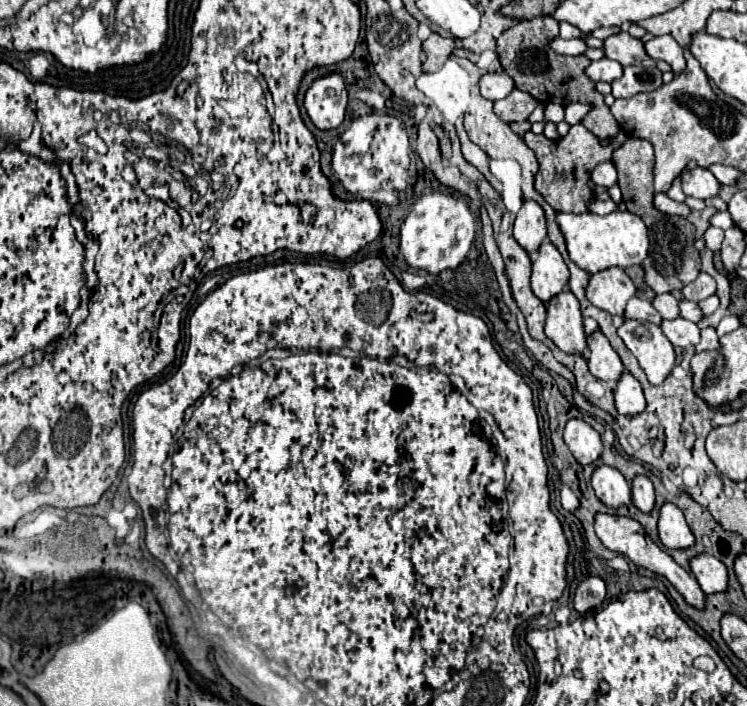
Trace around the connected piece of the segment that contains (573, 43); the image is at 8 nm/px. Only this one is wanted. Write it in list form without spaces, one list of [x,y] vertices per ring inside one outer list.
[[[557,37],[555,41],[551,41],[551,49],[553,47],[561,55],[581,55],[581,53],[585,53],[589,49],[585,45],[585,41],[581,41],[581,39],[561,39],[561,37]]]

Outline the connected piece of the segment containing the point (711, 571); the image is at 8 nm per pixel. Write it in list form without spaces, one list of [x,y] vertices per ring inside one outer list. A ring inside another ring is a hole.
[[[701,553],[701,555],[695,555],[689,561],[689,565],[703,593],[719,593],[727,589],[727,569],[717,557]]]

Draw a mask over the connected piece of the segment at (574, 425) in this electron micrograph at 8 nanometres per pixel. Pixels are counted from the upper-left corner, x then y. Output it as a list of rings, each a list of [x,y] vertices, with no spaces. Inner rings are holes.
[[[569,419],[567,421],[565,431],[563,431],[563,441],[567,443],[573,457],[581,465],[593,463],[603,451],[603,443],[601,443],[599,433],[583,419]]]

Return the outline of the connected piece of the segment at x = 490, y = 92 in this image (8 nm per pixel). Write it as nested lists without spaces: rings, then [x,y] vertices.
[[[487,73],[481,77],[481,95],[489,101],[505,99],[515,89],[515,81],[507,73]]]

